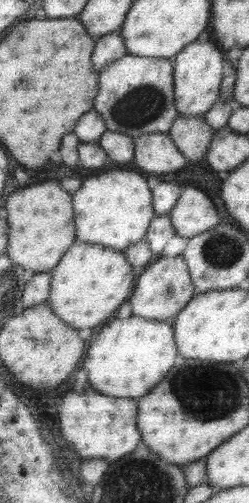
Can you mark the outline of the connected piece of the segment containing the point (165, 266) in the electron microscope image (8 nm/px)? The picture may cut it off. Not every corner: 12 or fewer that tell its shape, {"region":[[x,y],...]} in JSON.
{"region":[[181,255],[136,278],[132,316],[174,318],[196,296]]}

